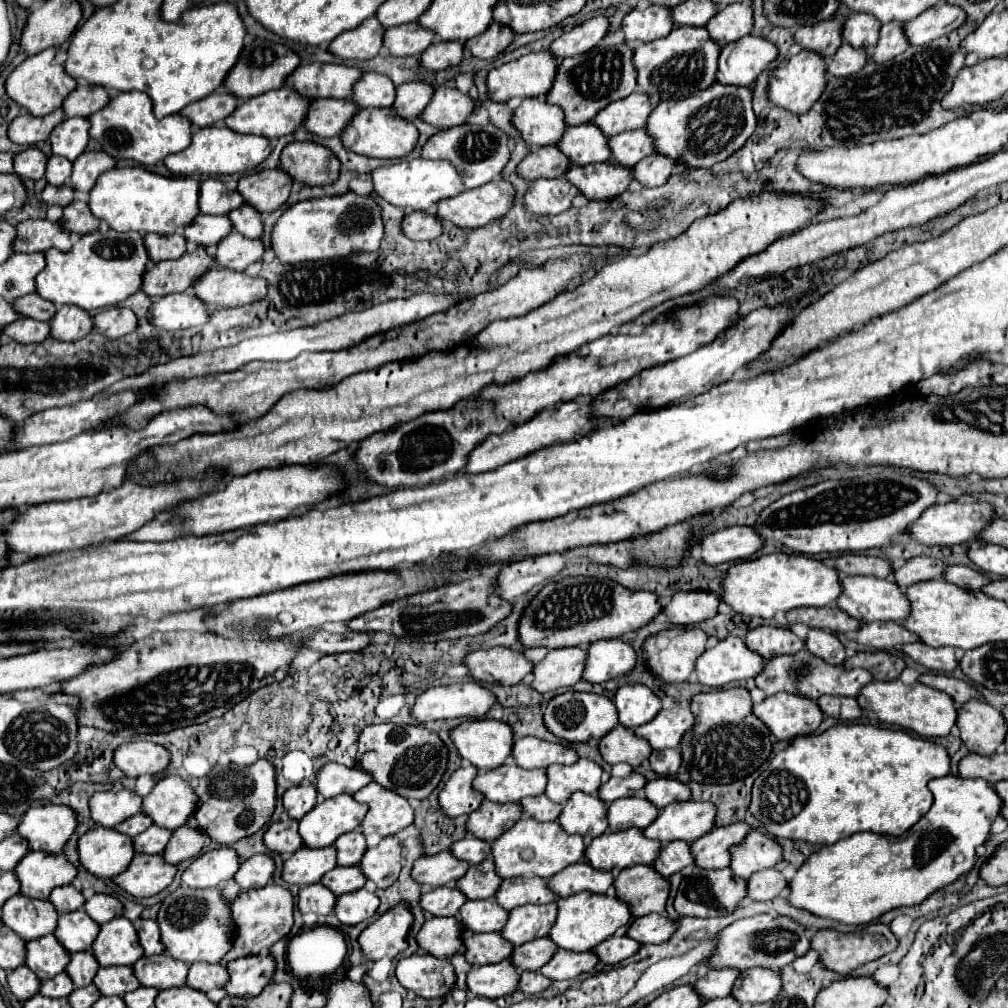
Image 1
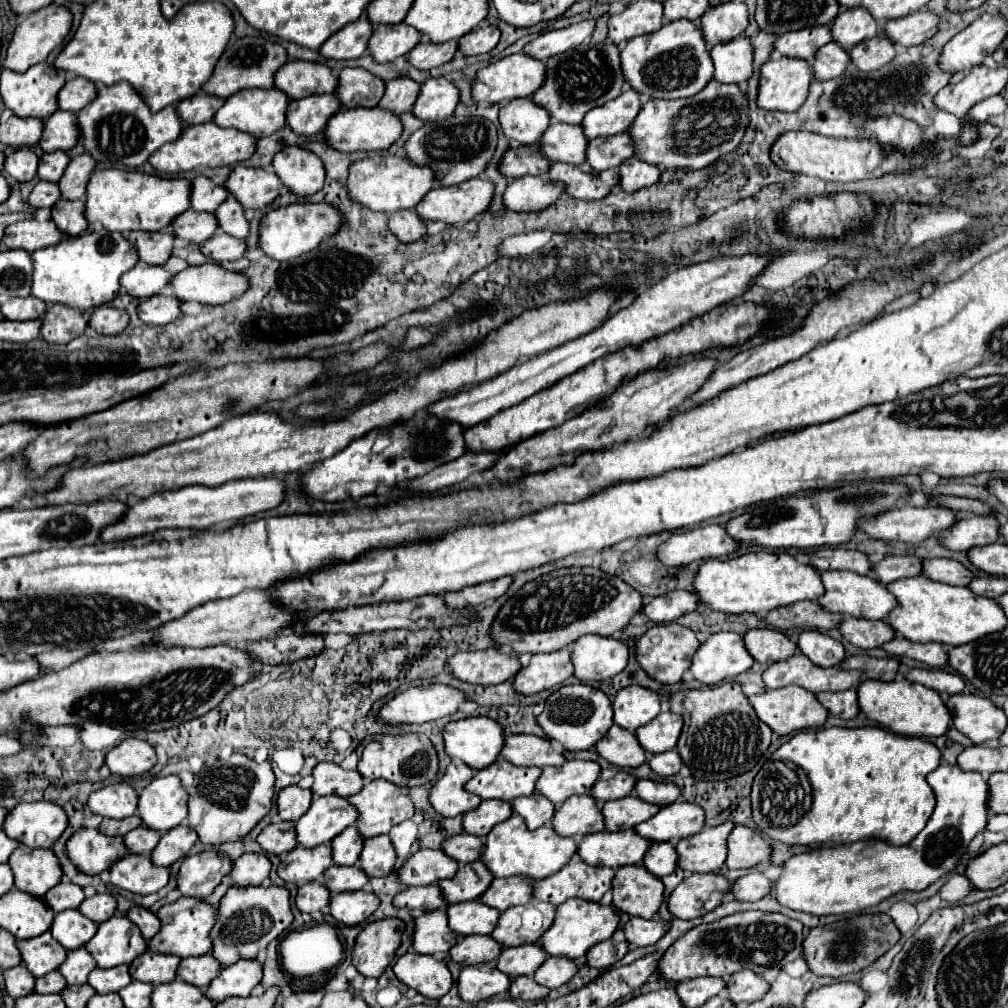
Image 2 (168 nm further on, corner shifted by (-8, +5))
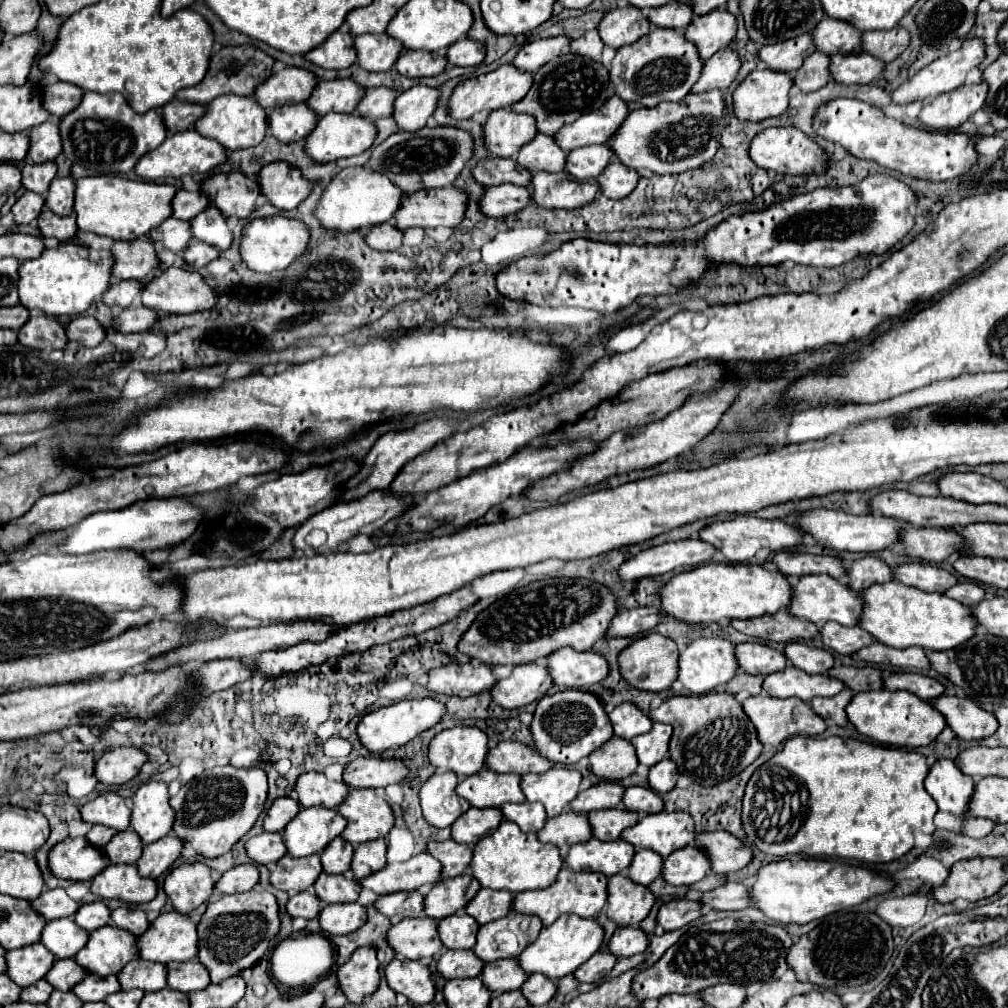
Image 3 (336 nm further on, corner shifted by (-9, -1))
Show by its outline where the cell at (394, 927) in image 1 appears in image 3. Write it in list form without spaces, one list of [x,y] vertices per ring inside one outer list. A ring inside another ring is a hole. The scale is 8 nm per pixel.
[[[360,947],[352,957],[338,969],[338,983],[352,1003],[362,1003],[366,993],[374,993],[380,983],[378,973],[380,961],[376,957],[376,947]]]

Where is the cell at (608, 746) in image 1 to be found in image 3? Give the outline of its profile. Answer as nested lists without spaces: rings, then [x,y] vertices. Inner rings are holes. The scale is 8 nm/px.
[[[616,735],[610,741],[606,741],[598,751],[594,751],[588,759],[594,775],[608,781],[630,777],[638,767],[634,747],[630,747],[628,741],[618,739]]]

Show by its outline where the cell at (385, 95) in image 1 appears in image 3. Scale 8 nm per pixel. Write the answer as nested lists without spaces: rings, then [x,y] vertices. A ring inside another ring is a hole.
[[[354,79],[320,81],[306,105],[314,109],[318,117],[330,111],[354,113],[358,107],[358,99],[362,99],[362,95],[366,95],[366,89],[360,87]]]

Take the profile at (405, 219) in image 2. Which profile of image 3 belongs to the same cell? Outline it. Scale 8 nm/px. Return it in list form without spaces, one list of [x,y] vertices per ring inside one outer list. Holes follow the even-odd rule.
[[[392,221],[376,225],[366,235],[366,243],[376,251],[396,251],[400,249],[402,239],[404,239],[404,231],[398,231],[398,227],[394,227]]]

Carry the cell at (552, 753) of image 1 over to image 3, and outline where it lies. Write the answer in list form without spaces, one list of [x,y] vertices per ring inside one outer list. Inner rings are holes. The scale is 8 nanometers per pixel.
[[[500,741],[494,749],[488,751],[486,767],[498,773],[544,773],[550,769],[550,761],[542,757],[534,747],[528,747],[520,741]]]

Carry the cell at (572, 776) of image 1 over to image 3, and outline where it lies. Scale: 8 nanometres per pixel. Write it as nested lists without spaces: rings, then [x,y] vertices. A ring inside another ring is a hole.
[[[552,767],[542,775],[522,775],[522,791],[530,803],[540,801],[548,817],[556,817],[580,793],[580,781],[582,775],[576,769]]]

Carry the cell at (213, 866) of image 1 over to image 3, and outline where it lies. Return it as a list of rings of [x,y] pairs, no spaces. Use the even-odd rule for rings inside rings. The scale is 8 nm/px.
[[[196,861],[184,867],[176,867],[164,883],[164,891],[180,913],[190,913],[198,905],[206,903],[214,891],[216,881],[212,879],[212,871],[208,865]]]

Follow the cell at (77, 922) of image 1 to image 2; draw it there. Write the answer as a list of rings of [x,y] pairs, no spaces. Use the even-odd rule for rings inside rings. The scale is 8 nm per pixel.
[[[77,909],[57,913],[51,923],[53,939],[59,941],[67,951],[83,947],[95,933],[97,933],[97,925],[87,917],[83,917]]]

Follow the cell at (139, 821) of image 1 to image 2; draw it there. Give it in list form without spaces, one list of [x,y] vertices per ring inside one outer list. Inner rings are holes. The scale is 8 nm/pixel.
[[[137,815],[119,819],[119,821],[117,819],[103,819],[99,825],[99,831],[105,835],[111,835],[111,837],[121,837],[139,825],[141,825],[141,819]]]

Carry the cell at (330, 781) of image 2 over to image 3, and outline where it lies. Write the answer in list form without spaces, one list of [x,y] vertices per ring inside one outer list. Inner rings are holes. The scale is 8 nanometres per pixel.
[[[304,773],[298,777],[296,781],[296,789],[298,789],[298,803],[302,807],[330,807],[336,809],[346,795],[350,793],[350,787],[346,783],[336,783],[326,779],[324,773]]]

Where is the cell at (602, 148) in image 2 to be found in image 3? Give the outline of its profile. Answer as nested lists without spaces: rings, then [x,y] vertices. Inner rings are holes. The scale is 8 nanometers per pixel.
[[[590,145],[570,151],[566,171],[574,179],[596,179],[606,165],[614,159],[614,151],[608,145]]]

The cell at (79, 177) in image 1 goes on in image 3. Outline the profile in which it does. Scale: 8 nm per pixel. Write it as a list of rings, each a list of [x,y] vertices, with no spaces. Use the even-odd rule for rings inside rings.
[[[56,177],[50,185],[46,207],[58,215],[70,215],[74,211],[74,177]]]

